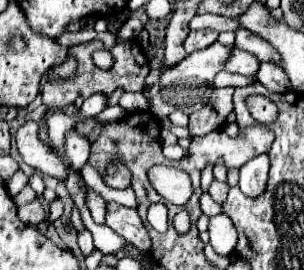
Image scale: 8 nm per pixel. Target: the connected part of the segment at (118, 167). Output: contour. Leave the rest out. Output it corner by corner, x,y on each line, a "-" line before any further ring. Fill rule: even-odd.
114,159
112,167
108,167
104,183
114,187
114,189
126,189
130,185
130,173
128,169
120,163
120,159

